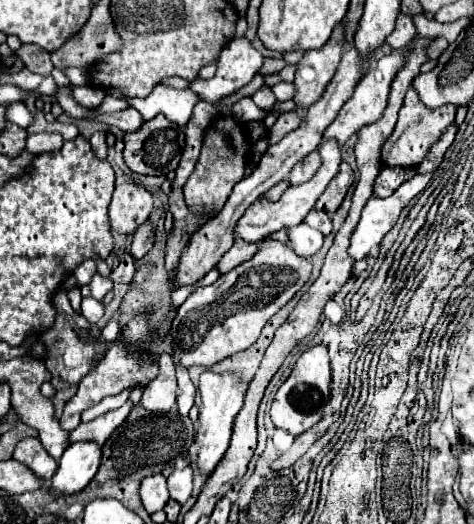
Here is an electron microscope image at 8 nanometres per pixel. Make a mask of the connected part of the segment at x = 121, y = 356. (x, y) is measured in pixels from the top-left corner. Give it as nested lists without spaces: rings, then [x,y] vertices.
[[[112,343],[110,349],[106,351],[104,359],[98,363],[98,367],[94,371],[90,371],[78,387],[78,393],[66,403],[64,413],[60,417],[60,425],[66,431],[74,431],[80,423],[80,415],[82,411],[86,411],[88,407],[100,403],[104,397],[116,395],[124,389],[136,389],[136,387],[146,387],[146,383],[150,383],[154,377],[158,375],[158,361],[146,361],[146,365],[142,365],[142,361],[138,361],[138,357],[130,355],[130,351],[122,349],[118,343]]]

